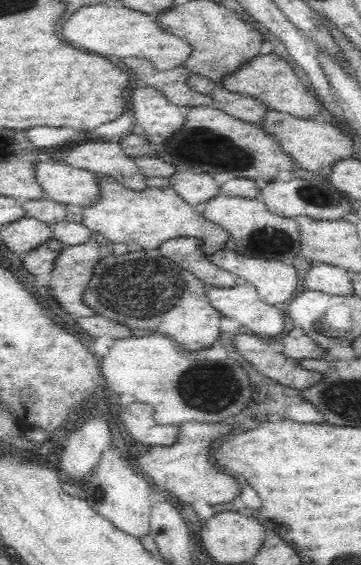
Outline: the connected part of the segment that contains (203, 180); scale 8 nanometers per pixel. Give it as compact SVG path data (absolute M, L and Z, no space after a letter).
M178 172L169 178L174 187L150 187L137 191L114 177L100 175L104 196L98 204L84 208L82 223L113 243L124 242L134 247L156 248L178 237L201 239L209 255L231 247L230 231L224 225L208 219L202 211L207 201L224 194L222 185L216 182L214 175L208 172Z

